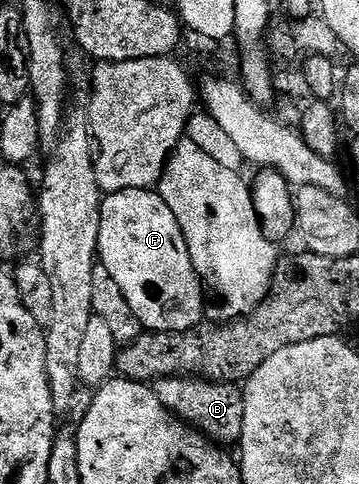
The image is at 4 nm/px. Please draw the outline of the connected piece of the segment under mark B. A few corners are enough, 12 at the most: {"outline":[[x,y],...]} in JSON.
{"outline":[[156,380],[159,401],[218,445],[240,444],[240,386]]}

